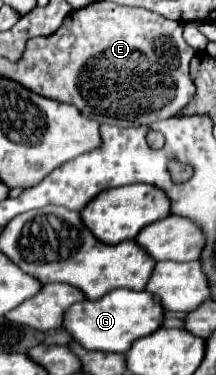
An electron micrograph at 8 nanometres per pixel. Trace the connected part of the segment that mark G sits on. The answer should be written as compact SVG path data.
M119 288L119 290L113 290L111 294L107 294L103 300L85 300L85 302L77 302L75 306L71 306L69 314L65 314L63 326L65 326L65 330L71 332L71 336L77 342L83 342L83 346L87 346L87 350L127 352L135 340L159 330L163 326L163 320L165 320L165 310L163 310L163 304L159 302L159 298L155 298L155 294Z

